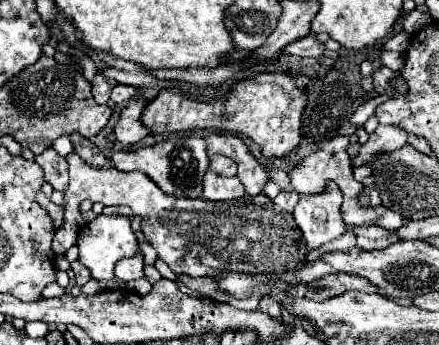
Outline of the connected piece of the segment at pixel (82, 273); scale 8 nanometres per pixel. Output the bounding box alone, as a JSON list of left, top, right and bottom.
[71,260,91,286]

